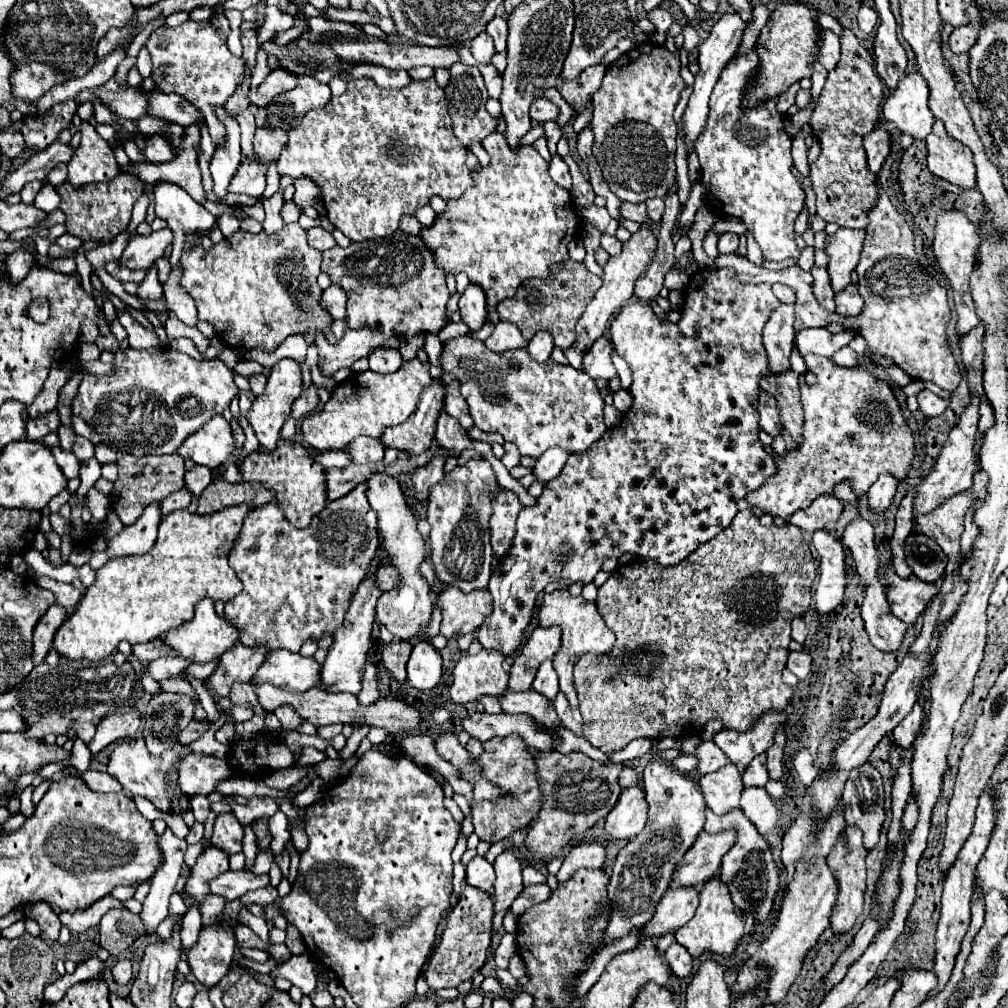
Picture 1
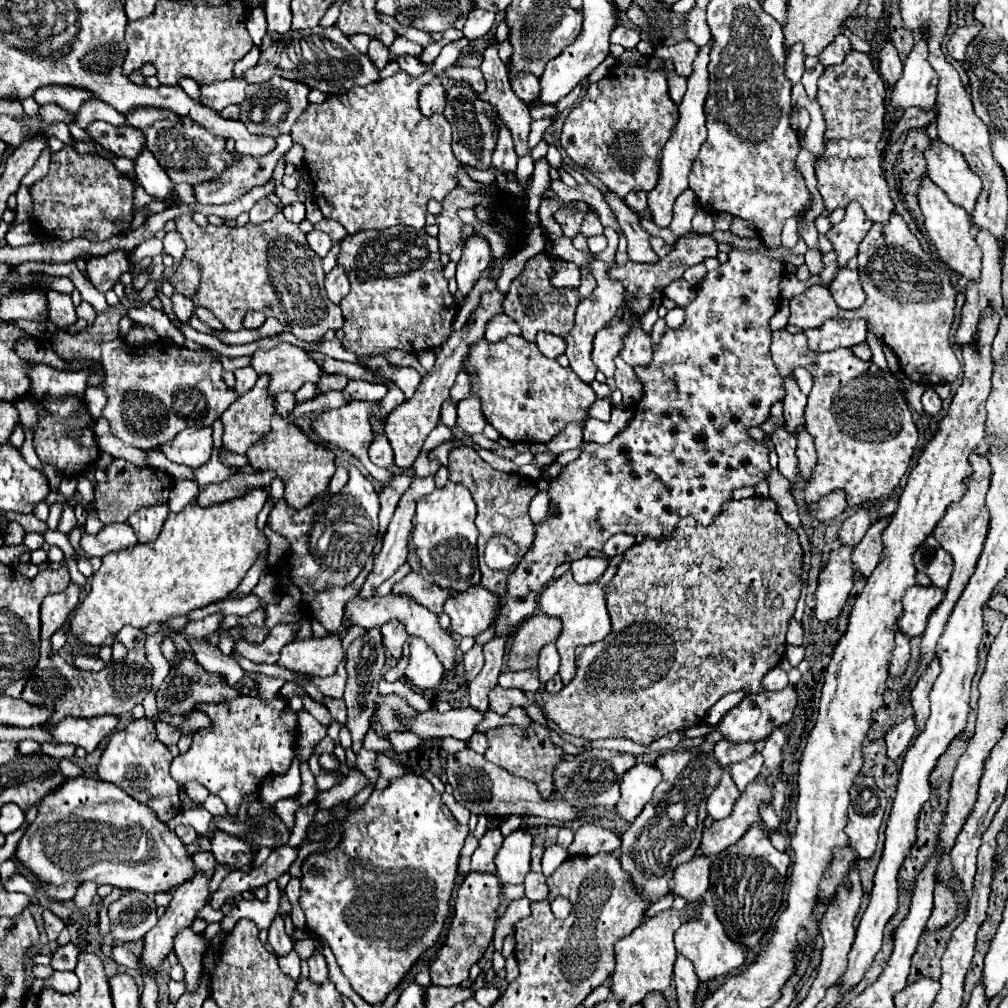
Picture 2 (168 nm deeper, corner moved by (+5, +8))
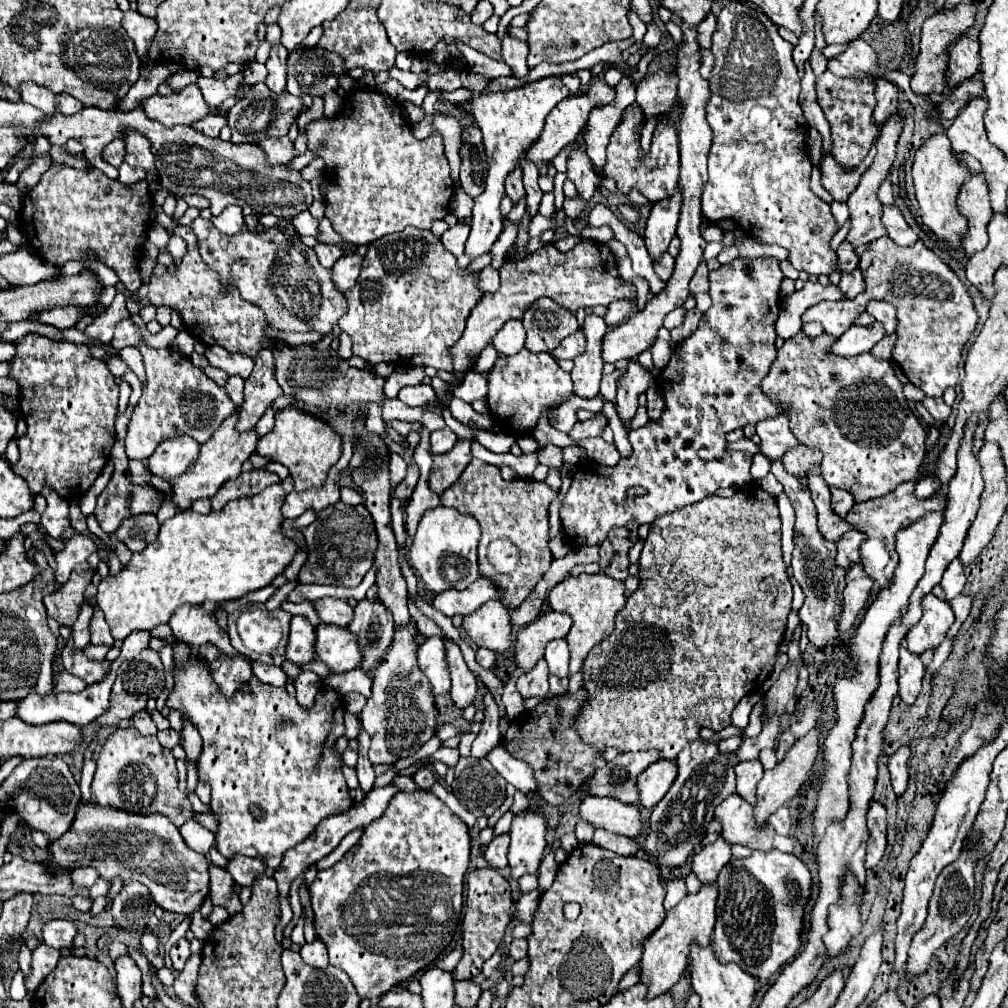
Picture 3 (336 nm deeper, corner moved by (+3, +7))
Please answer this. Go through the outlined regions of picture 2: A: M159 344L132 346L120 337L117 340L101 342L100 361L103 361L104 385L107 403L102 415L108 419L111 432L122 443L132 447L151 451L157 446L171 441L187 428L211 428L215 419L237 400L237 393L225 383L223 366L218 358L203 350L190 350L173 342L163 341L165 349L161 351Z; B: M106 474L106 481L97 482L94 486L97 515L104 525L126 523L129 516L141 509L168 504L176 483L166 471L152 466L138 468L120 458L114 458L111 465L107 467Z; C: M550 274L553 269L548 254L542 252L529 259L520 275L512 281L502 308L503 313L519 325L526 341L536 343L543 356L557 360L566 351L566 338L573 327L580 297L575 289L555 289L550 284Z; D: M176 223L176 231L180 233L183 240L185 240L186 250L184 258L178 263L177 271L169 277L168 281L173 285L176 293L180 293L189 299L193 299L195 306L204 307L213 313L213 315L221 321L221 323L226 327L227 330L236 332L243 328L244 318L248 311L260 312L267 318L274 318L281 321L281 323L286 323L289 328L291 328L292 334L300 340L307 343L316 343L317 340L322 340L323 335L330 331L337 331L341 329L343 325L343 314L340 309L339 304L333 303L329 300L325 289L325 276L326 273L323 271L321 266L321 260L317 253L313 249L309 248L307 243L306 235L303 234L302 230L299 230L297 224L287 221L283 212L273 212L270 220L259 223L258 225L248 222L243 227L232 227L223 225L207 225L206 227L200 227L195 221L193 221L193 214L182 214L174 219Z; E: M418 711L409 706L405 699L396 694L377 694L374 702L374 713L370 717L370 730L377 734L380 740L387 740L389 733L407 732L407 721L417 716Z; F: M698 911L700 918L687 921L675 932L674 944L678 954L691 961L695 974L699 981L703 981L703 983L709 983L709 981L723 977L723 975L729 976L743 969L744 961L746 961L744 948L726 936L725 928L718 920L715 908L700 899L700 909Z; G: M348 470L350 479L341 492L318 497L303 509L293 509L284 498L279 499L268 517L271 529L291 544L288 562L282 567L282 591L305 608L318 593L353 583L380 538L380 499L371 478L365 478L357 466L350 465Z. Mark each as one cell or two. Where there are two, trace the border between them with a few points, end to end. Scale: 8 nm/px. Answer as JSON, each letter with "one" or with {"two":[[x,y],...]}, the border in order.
{"A":"one","B":"one","C":{"two":[[565,338],[541,331],[534,341]]},"D":{"two":[[184,258],[190,257],[197,263],[200,269],[199,288],[193,298]]},"E":"one","F":"one","G":"one"}

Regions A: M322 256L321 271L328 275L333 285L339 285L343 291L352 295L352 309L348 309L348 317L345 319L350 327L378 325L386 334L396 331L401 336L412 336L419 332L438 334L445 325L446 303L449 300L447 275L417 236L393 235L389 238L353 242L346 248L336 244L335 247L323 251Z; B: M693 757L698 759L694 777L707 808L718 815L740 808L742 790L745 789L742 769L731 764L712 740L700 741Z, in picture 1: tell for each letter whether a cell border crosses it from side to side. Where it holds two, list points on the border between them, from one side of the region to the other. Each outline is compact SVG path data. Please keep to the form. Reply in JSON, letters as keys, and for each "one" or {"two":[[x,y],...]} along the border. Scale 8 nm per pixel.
{"A":"one","B":{"two":[[730,764],[723,764],[719,768],[701,774],[697,778]]}}

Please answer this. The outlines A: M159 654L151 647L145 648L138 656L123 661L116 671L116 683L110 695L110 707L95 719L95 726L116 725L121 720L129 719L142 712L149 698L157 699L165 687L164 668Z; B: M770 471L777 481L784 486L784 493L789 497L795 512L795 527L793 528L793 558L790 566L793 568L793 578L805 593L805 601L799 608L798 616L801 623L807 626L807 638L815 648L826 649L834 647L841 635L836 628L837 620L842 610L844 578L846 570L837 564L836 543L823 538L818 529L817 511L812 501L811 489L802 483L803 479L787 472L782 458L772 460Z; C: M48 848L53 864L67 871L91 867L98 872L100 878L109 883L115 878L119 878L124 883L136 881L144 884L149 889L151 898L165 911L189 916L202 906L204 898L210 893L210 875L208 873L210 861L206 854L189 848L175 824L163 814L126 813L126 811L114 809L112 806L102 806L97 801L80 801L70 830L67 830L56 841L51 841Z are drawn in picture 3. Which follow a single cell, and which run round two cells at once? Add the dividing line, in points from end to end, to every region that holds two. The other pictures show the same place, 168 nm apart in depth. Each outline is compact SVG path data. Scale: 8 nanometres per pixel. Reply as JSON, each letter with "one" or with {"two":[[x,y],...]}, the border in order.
{"A":"one","B":"one","C":"one"}

